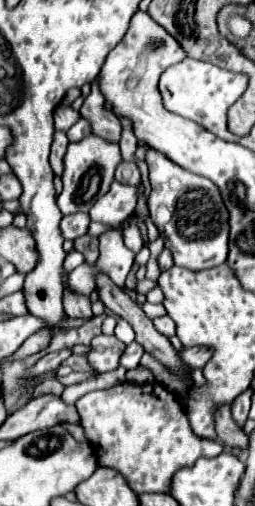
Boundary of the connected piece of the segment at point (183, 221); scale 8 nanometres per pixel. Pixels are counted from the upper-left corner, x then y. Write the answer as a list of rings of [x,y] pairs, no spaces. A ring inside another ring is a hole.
[[[154,149],[148,151],[146,163],[152,185],[148,197],[150,217],[160,231],[164,245],[172,251],[174,265],[200,271],[224,263],[228,255],[228,211],[218,187],[206,177],[182,169]]]

